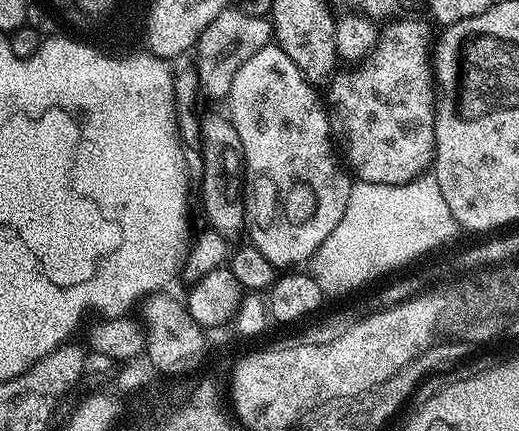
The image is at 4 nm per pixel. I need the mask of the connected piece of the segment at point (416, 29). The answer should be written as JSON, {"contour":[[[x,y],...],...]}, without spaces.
{"contour":[[[400,19],[397,23],[392,23],[388,28],[379,32],[375,46],[370,54],[353,71],[337,70],[331,76],[330,84],[332,88],[328,91],[326,110],[328,112],[328,122],[335,138],[338,140],[338,147],[344,150],[343,162],[347,170],[361,183],[377,183],[378,185],[399,185],[399,183],[409,183],[412,179],[417,179],[419,175],[425,174],[433,166],[436,153],[436,133],[434,124],[436,121],[436,83],[432,80],[432,67],[428,64],[428,54],[432,51],[432,31],[420,19]]]}

